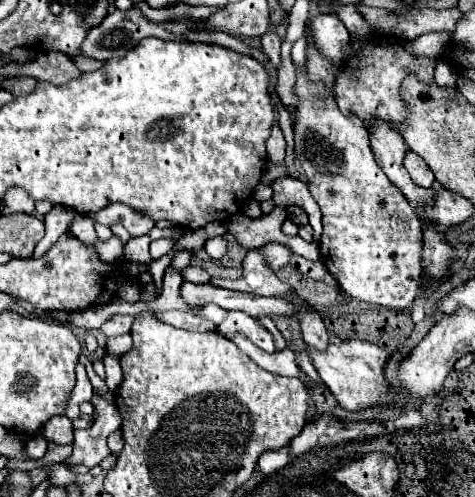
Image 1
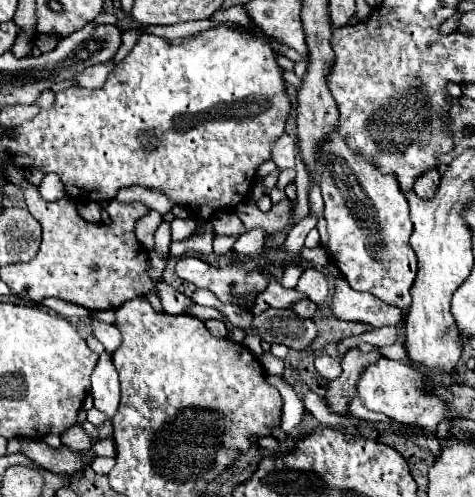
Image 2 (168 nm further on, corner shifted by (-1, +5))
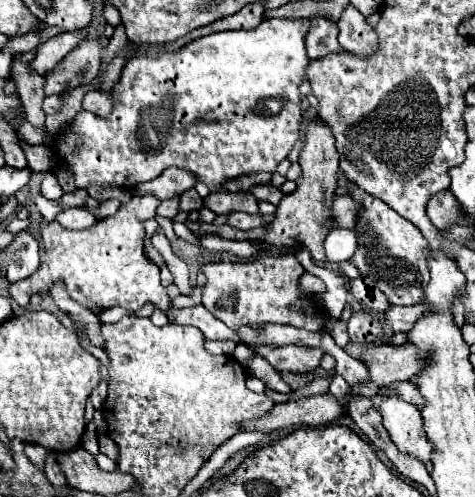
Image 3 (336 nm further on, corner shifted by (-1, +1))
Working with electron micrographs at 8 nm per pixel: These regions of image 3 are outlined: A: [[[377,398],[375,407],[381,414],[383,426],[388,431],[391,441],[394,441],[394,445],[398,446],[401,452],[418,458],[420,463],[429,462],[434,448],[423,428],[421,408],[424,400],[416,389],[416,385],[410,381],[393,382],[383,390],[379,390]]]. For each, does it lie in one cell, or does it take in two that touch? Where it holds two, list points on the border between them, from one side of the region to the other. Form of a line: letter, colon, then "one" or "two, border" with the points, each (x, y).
A: two, border (378, 398), (395, 392), (420, 409)

